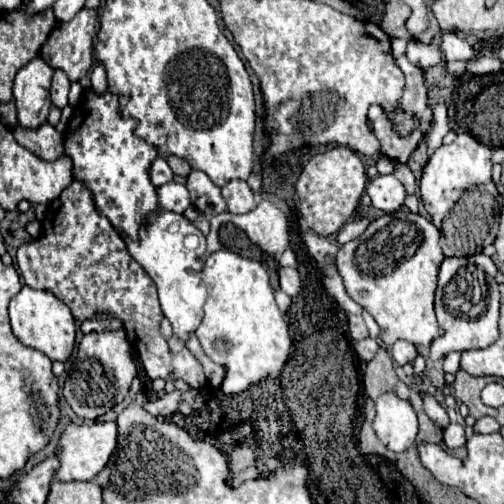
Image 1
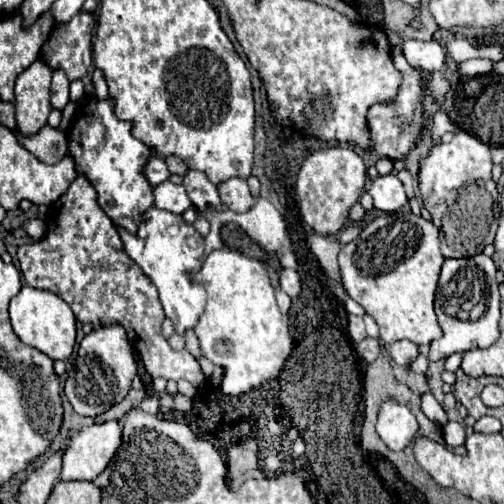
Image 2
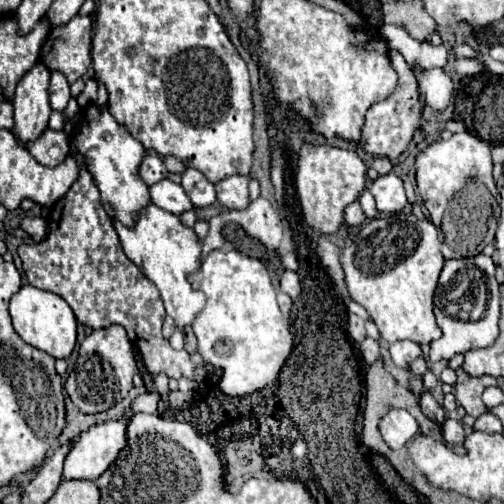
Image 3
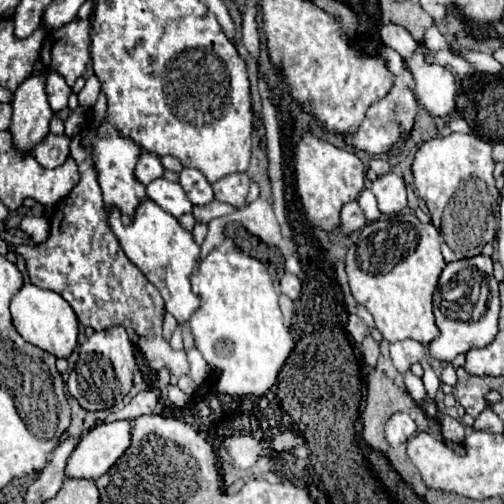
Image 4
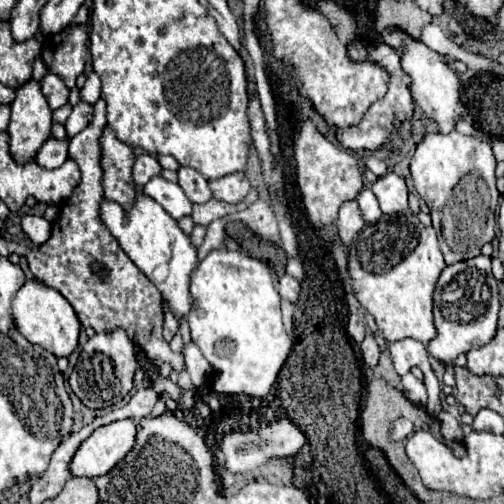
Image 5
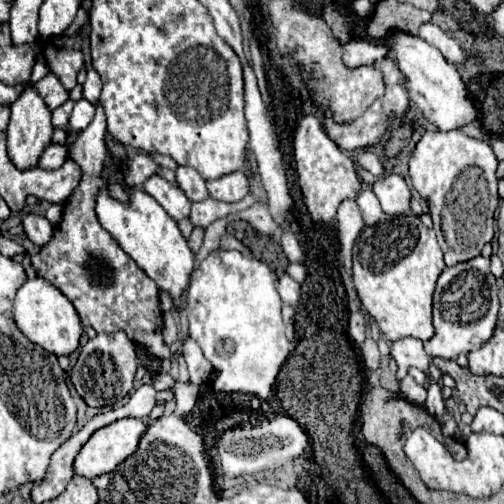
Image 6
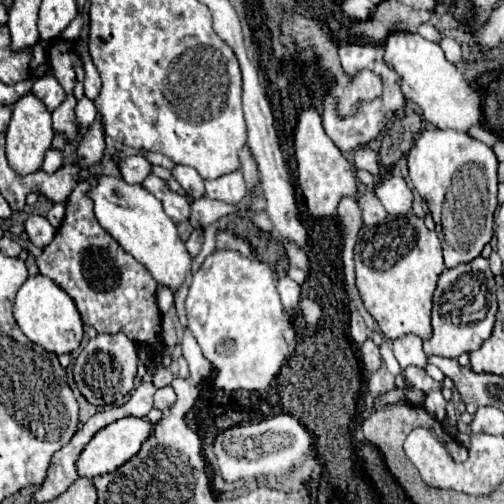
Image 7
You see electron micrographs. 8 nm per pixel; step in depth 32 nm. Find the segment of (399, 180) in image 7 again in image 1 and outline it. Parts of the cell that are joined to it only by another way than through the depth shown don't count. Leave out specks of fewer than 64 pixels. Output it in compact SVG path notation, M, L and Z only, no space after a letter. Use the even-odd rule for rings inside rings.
M392 174L376 176L370 180L366 194L372 198L372 206L382 212L396 212L404 204L404 186Z

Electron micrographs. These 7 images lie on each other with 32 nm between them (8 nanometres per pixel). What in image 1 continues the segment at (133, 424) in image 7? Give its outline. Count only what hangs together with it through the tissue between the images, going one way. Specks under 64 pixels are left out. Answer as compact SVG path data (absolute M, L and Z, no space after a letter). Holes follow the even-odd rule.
M94 422L94 424L68 424L58 440L60 448L56 452L60 468L56 470L54 480L72 482L72 480L92 480L108 462L110 454L116 448L116 424L114 422Z

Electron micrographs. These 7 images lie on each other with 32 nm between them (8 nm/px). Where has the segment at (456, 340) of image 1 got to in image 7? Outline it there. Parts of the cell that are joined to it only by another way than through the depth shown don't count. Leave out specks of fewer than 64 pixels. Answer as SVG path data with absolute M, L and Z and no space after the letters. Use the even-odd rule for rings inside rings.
M478 256L468 264L446 268L440 274L440 280L434 292L434 308L432 308L434 332L432 332L432 338L424 342L424 352L428 356L434 354L444 358L458 358L464 352L472 352L476 348L474 342L480 342L492 336L496 312L498 312L496 282L486 258Z

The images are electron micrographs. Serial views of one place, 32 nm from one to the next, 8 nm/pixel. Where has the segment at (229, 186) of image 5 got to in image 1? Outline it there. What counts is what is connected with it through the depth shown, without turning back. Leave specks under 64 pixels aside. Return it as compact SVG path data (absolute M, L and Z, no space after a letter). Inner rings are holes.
M230 180L222 188L222 196L228 202L228 210L232 214L244 214L256 208L256 194L244 180Z

